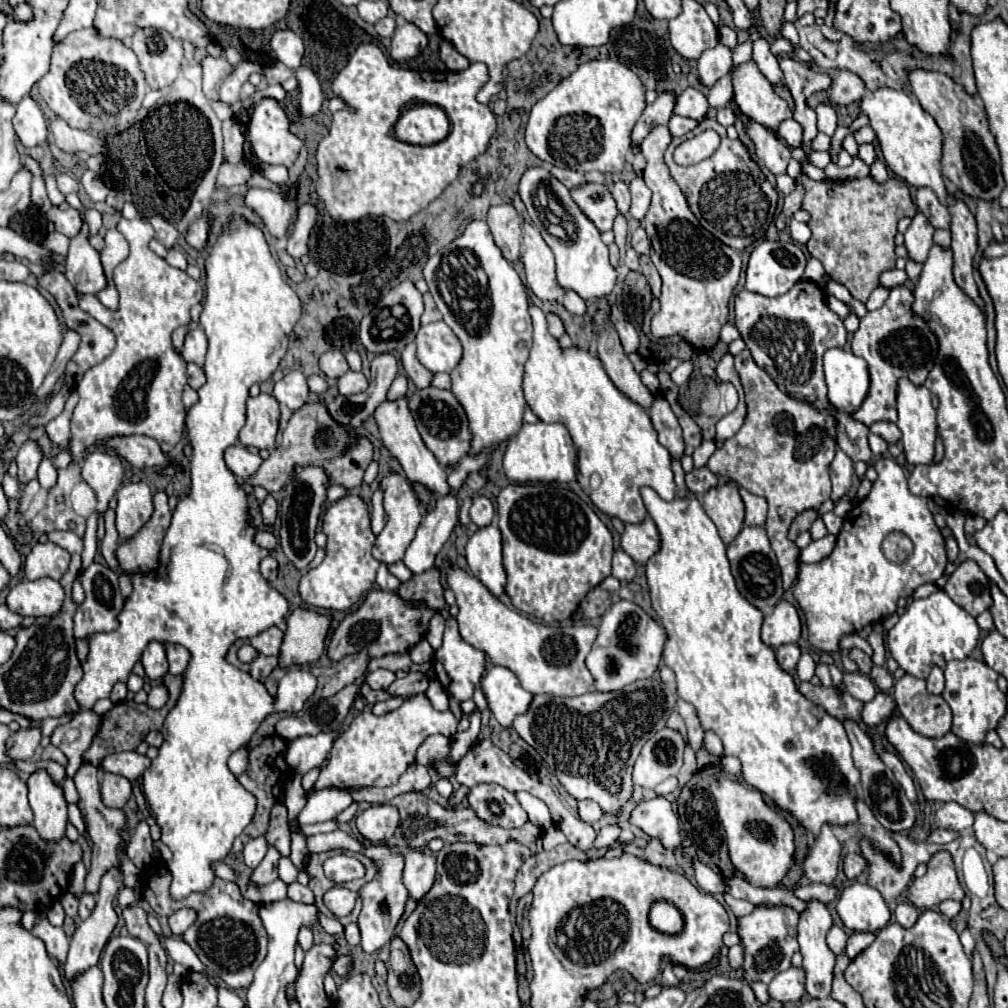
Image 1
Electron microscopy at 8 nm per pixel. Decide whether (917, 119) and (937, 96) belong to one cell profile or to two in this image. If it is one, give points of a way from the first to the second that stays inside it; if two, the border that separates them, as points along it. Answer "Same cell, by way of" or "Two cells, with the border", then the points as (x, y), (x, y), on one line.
Two cells, with the border (912, 94), (918, 99), (922, 108), (934, 118), (942, 129), (944, 137), (942, 174), (947, 178), (951, 186)

